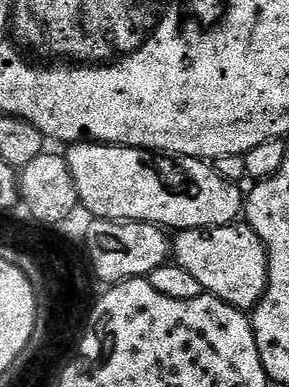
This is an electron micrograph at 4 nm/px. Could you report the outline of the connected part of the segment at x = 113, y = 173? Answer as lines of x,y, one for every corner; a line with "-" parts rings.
74,147
68,153
72,179
78,188
79,202
95,218
104,221
147,221
153,225
161,225
167,231
177,231
179,229
215,229
221,225
228,225
237,222
240,217
240,193
237,188
231,187
228,182
222,181
220,175
214,173
214,166
210,163
200,163
196,157
175,157
173,155
151,155
144,149
123,149
121,147

